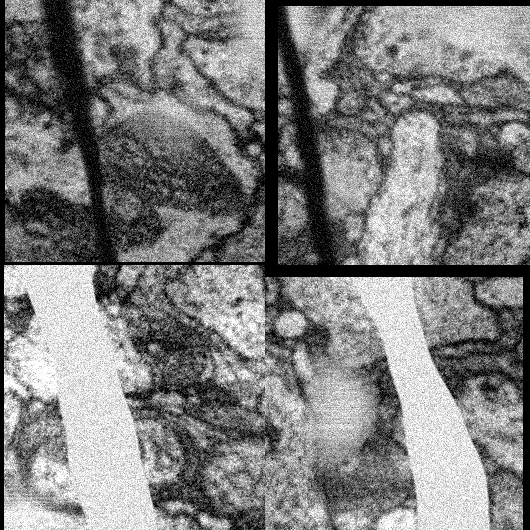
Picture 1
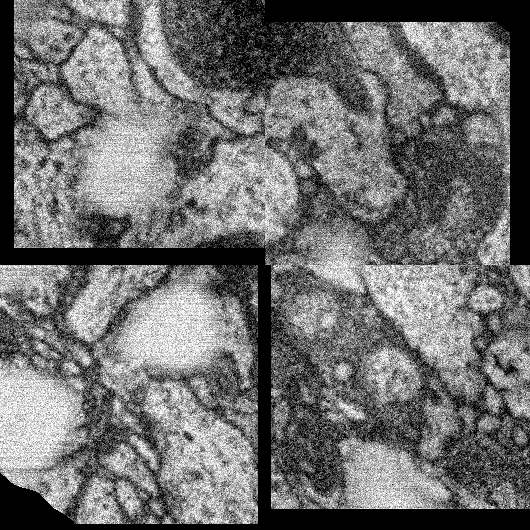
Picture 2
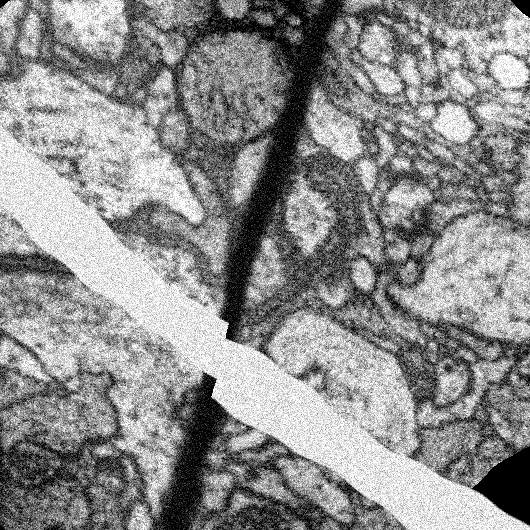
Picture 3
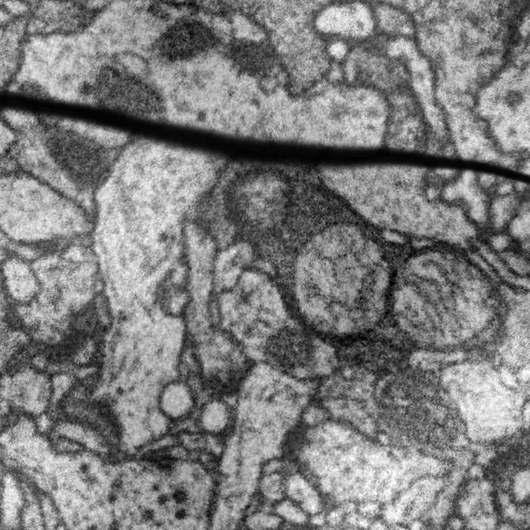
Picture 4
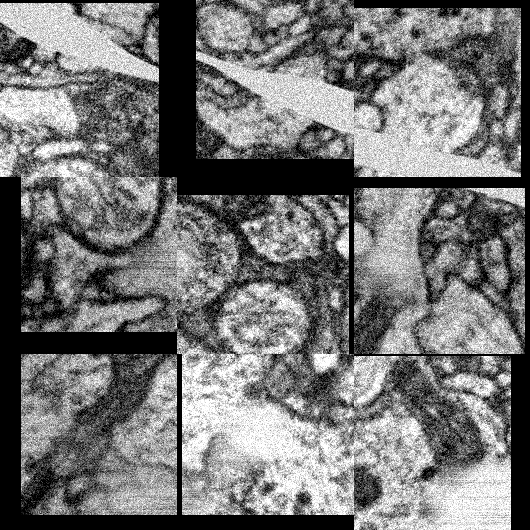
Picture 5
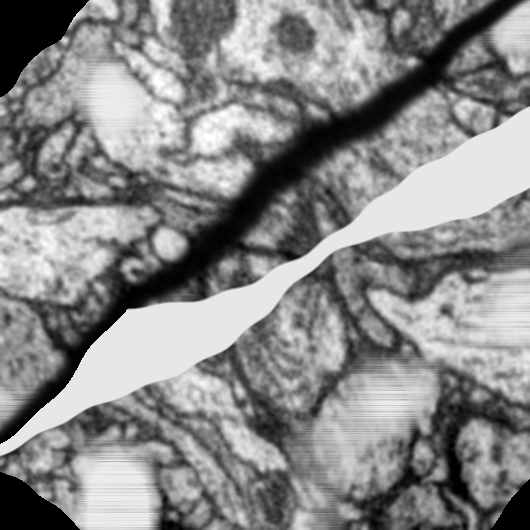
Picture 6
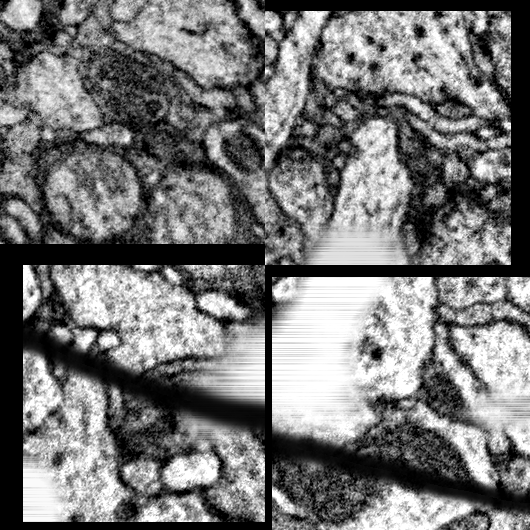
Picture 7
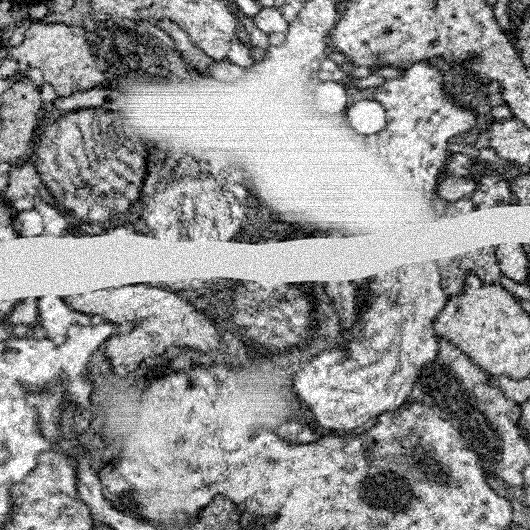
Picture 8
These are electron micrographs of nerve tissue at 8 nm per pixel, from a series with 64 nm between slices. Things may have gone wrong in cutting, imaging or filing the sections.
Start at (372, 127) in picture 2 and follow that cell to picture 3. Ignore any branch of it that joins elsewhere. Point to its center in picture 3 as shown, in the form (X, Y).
(102, 323)

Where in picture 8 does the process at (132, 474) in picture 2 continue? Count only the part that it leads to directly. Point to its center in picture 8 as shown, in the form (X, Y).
(271, 20)

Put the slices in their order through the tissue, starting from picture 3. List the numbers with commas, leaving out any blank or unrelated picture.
3, 6, 5, 8, 4, 7, 1, 2

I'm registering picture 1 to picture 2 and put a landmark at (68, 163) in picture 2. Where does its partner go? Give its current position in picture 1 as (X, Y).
(505, 253)

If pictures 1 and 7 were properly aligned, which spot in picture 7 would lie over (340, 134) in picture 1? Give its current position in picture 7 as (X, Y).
(297, 151)

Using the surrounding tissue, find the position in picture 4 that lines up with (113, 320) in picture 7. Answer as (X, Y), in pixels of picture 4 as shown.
(432, 199)

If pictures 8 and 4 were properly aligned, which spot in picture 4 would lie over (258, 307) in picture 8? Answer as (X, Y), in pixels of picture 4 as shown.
(276, 202)

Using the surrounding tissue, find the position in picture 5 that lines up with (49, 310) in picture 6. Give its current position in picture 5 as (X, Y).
(389, 68)

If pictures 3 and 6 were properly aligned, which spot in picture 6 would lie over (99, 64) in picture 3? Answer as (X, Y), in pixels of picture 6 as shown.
(485, 418)

